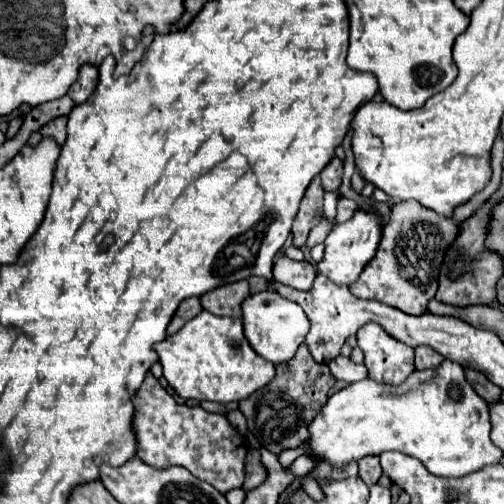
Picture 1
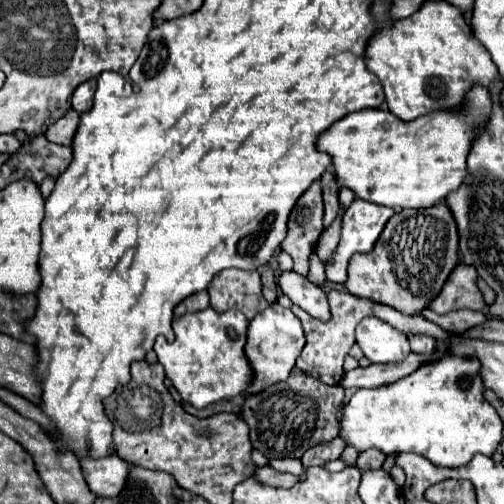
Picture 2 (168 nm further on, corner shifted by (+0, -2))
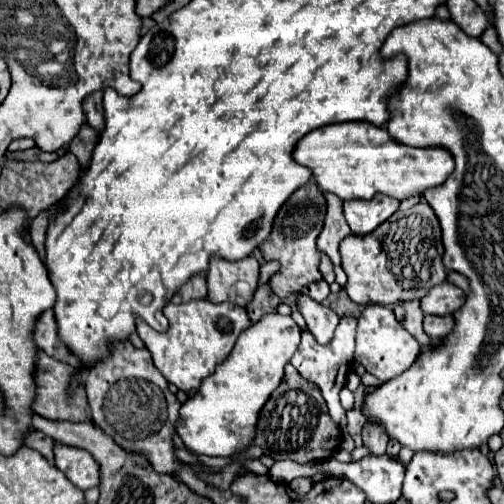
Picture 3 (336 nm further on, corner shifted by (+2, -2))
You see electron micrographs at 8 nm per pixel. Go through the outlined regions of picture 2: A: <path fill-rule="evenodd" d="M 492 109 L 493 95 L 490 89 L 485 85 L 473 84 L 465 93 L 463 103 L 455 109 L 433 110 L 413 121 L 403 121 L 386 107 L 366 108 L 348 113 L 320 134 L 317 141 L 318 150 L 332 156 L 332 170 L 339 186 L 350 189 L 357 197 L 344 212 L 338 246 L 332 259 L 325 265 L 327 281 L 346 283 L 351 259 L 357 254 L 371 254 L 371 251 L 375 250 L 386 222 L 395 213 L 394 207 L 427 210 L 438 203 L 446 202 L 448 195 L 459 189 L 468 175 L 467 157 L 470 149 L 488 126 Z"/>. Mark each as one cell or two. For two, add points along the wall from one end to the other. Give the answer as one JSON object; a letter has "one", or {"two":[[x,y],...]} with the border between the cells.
{"A":{"two":[[357,198],[375,204],[393,208]]}}

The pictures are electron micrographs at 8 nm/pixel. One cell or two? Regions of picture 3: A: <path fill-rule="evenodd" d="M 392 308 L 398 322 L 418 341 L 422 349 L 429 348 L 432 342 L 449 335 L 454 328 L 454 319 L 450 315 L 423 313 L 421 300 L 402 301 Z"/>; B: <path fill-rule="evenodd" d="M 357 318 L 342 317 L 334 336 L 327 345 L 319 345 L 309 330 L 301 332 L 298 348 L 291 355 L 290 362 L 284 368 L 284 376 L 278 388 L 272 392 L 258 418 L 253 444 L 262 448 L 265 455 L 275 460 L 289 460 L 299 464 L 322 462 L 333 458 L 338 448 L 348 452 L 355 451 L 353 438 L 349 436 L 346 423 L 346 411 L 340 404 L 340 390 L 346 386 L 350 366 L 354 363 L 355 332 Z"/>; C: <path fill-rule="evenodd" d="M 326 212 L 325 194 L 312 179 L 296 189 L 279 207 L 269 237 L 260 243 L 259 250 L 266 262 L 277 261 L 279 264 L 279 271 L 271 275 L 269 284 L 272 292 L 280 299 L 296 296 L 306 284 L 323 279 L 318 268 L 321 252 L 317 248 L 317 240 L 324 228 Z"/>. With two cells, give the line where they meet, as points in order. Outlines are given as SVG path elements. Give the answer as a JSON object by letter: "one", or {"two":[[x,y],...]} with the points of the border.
{"A":{"two":[[424,313],[422,328],[433,341]]},"B":{"two":[[289,363],[302,377],[313,382],[319,389],[329,415],[341,431],[341,447]]},"C":"one"}

